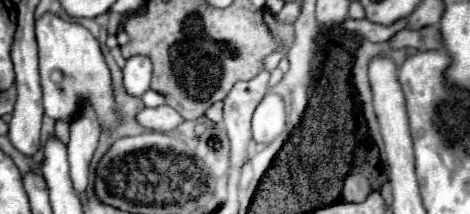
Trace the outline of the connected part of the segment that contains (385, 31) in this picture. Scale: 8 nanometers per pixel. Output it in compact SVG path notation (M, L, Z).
M364 18L364 20L344 20L342 26L346 30L358 32L360 36L364 36L370 42L388 42L396 32L406 28L406 20L398 20L398 22L390 24L390 26L378 26L378 24Z

